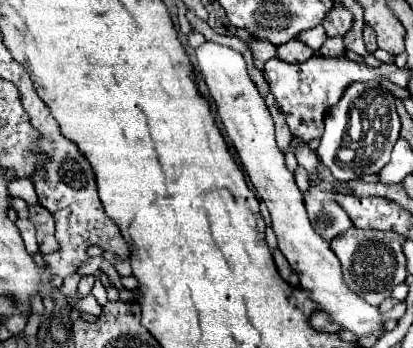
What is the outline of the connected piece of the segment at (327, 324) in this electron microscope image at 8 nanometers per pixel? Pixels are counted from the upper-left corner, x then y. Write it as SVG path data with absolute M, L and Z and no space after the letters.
M314 310L310 316L310 324L314 330L318 332L338 332L340 328L334 326L334 322L330 322L330 318L326 318L326 314L322 314L320 310Z

